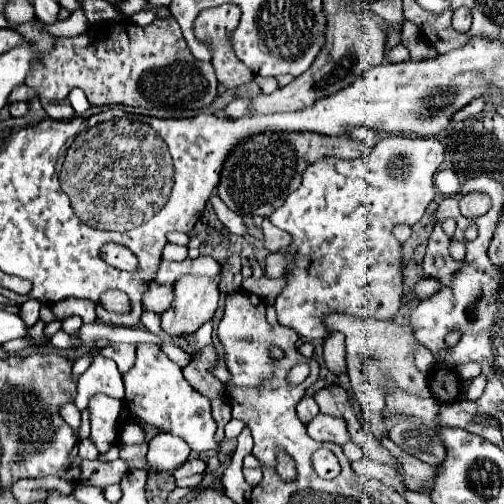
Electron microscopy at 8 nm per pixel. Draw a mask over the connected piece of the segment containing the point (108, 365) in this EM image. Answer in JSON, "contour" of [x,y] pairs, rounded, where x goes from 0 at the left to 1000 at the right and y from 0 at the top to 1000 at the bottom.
{"contour":[[[198,700],[187,708],[187,720],[155,752],[155,788],[147,796],[151,808],[163,815],[167,808],[175,808],[187,784],[218,784],[230,792],[246,788],[242,744],[230,720],[222,712],[202,708]]]}

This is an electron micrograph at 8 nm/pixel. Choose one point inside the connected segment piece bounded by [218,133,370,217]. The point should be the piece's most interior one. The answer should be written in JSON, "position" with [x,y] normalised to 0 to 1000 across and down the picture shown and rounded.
{"position":[512,347]}

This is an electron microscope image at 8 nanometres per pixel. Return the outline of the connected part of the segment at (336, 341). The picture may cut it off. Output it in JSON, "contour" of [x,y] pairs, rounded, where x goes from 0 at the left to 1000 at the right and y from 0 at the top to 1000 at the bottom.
{"contour":[[[659,657],[655,669],[647,673],[643,681],[643,712],[647,712],[647,724],[675,740],[675,736],[687,736],[687,696],[683,696],[683,665],[675,657]]]}

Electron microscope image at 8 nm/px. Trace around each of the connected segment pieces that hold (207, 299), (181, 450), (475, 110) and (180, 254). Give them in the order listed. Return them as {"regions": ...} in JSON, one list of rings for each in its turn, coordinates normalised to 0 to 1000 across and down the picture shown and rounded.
{"regions":[[[[365,546],[349,558],[341,613],[317,625],[321,653],[337,665],[381,661],[405,637],[421,633],[433,613],[437,558],[413,558],[409,550]]],[[[325,857],[294,879],[290,915],[298,923],[298,938],[341,938],[373,911],[373,903],[377,887],[365,871]]],[[[944,192],[937,204],[929,204],[929,208],[917,212],[909,224],[901,224],[901,236],[905,236],[905,240],[917,240],[917,236],[929,236],[929,232],[944,232],[944,228],[960,216],[960,204],[964,204],[960,192]]],[[[333,482],[333,486],[325,486],[325,494],[321,494],[321,514],[361,518],[361,514],[369,514],[369,506],[373,506],[373,494],[369,494],[369,490],[361,490],[361,486]]]]}

